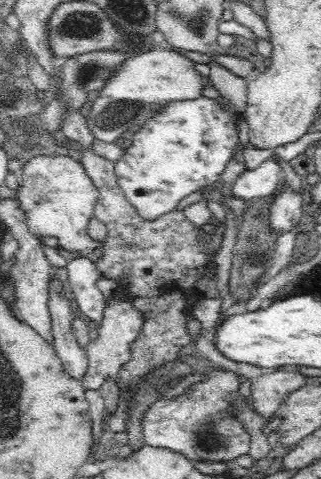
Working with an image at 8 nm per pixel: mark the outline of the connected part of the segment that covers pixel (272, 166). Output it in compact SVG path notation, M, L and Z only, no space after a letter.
M269 157L257 167L245 167L233 181L231 191L249 201L273 195L273 191L284 181L284 173L279 163Z

